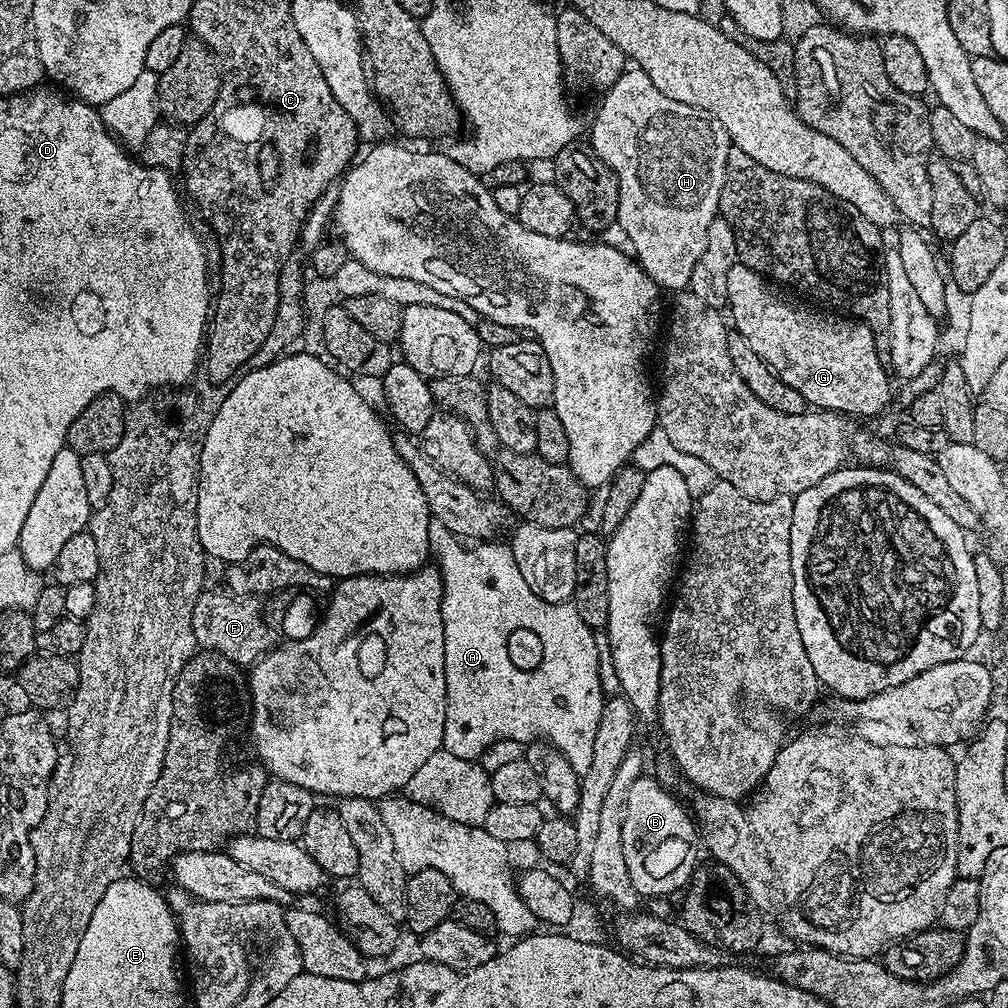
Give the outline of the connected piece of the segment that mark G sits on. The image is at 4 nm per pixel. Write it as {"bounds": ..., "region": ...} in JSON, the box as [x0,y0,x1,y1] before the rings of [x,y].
{"bounds":[726,262,890,416],"region":[[[739,262],[735,263],[726,276],[726,294],[728,295],[727,311],[732,311],[731,323],[734,328],[740,332],[743,341],[749,344],[774,371],[780,375],[780,382],[783,385],[788,385],[798,390],[805,398],[807,403],[816,410],[827,410],[829,412],[838,412],[852,416],[876,416],[883,410],[888,402],[888,376],[890,377],[889,369],[882,362],[878,362],[878,350],[874,346],[874,334],[870,330],[870,326],[866,326],[863,320],[855,318],[845,318],[843,315],[831,316],[828,312],[819,312],[816,308],[807,308],[804,304],[799,304],[796,300],[791,300],[788,296],[783,296],[781,289],[767,276],[761,276],[759,272],[753,268],[747,268],[746,265]]]}

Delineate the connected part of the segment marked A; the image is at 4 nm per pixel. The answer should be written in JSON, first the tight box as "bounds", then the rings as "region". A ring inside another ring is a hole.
{"bounds":[428,519,606,777],"region":[[[429,519],[428,522],[428,546],[433,553],[440,555],[439,563],[442,565],[442,575],[444,577],[444,603],[450,606],[450,619],[447,621],[444,629],[444,645],[446,646],[446,730],[444,731],[444,747],[443,751],[454,754],[454,758],[462,758],[463,760],[479,761],[486,749],[494,746],[494,742],[499,740],[518,740],[521,742],[529,741],[532,735],[537,732],[537,737],[546,738],[547,743],[553,744],[556,749],[570,762],[570,766],[574,766],[576,775],[581,777],[586,774],[586,770],[590,770],[590,761],[594,758],[594,734],[598,734],[598,718],[602,718],[602,710],[606,699],[606,691],[600,685],[600,648],[596,645],[593,629],[588,627],[588,623],[580,617],[580,613],[576,611],[576,605],[572,602],[552,604],[550,601],[540,597],[535,589],[528,584],[526,578],[522,576],[518,564],[515,562],[514,554],[511,547],[507,543],[501,542],[484,542],[479,546],[472,548],[463,548],[461,541],[452,533],[443,528],[437,520]],[[500,616],[512,628],[521,628],[524,632],[533,632],[536,640],[540,643],[540,665],[533,670],[529,676],[523,676],[516,669],[516,664],[512,661],[512,656],[508,653],[508,648],[504,645],[504,632],[500,628],[496,628]]]}

